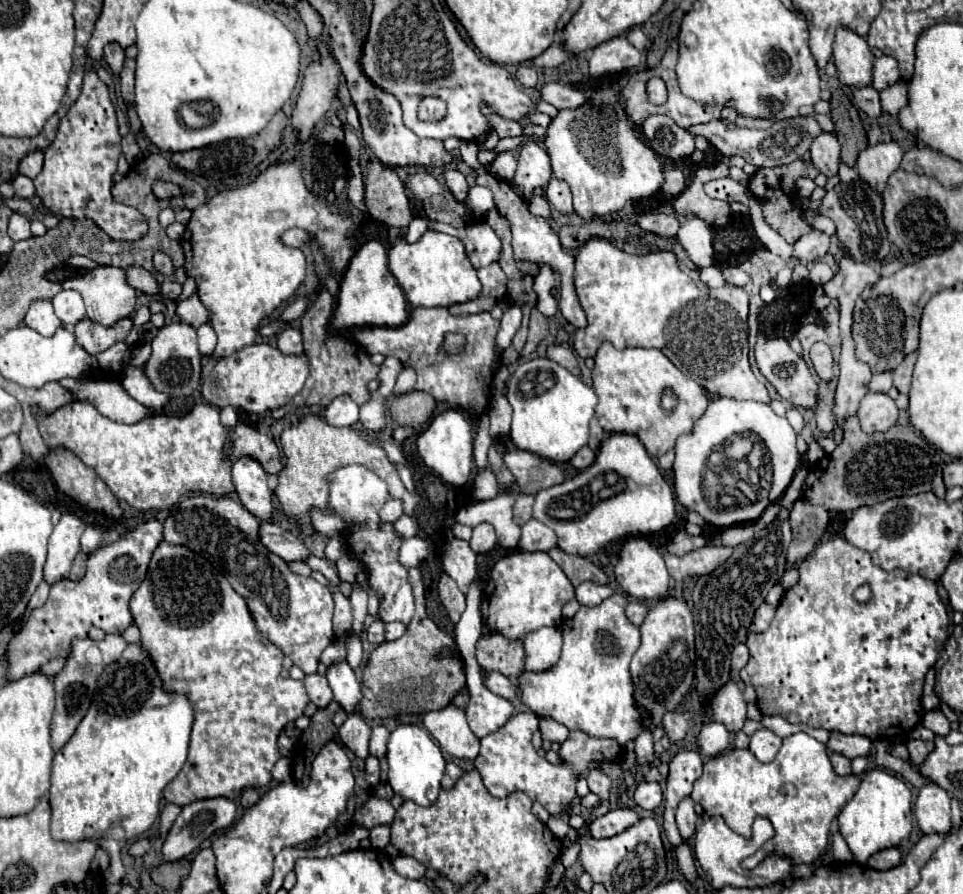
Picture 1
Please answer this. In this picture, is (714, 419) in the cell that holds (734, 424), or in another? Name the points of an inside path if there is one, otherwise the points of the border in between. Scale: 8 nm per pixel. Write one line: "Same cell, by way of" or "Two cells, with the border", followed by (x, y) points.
Same cell, by way of (724, 417)

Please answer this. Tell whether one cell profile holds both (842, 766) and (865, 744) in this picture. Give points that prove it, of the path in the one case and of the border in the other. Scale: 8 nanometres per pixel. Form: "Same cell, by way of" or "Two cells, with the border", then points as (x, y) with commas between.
Two cells, with the border (829, 752), (840, 753), (841, 755), (845, 755), (847, 759), (852, 760)

